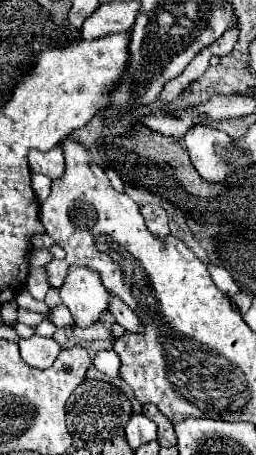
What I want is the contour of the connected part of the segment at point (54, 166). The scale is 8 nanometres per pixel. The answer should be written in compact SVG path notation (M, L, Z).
M57 143L53 149L49 151L37 151L31 149L29 151L29 167L33 173L43 173L51 179L61 177L63 169L65 169L65 159L63 159L63 149Z

